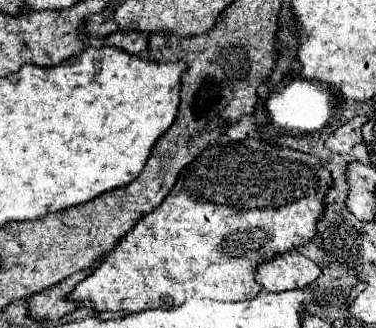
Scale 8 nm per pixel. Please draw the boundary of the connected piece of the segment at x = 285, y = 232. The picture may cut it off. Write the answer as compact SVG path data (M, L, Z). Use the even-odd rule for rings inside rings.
M247 138L241 142L233 142L233 144L209 146L191 164L187 164L179 172L175 186L171 188L169 196L161 202L161 206L157 210L153 210L151 214L141 216L137 220L137 224L119 240L115 250L111 250L101 260L101 264L85 280L81 280L81 284L75 286L75 290L67 298L77 304L89 304L89 306L93 306L95 312L141 312L141 310L149 310L149 308L177 308L191 296L209 298L209 300L227 300L227 302L253 300L261 290L261 286L253 280L255 266L261 260L267 260L269 256L273 256L277 252L289 252L301 244L307 244L315 236L315 222L323 212L323 196L329 186L331 186L331 174L327 168L323 168L319 164L317 156L303 154L303 152L297 152L291 148L279 148L273 144L265 144L255 138Z

